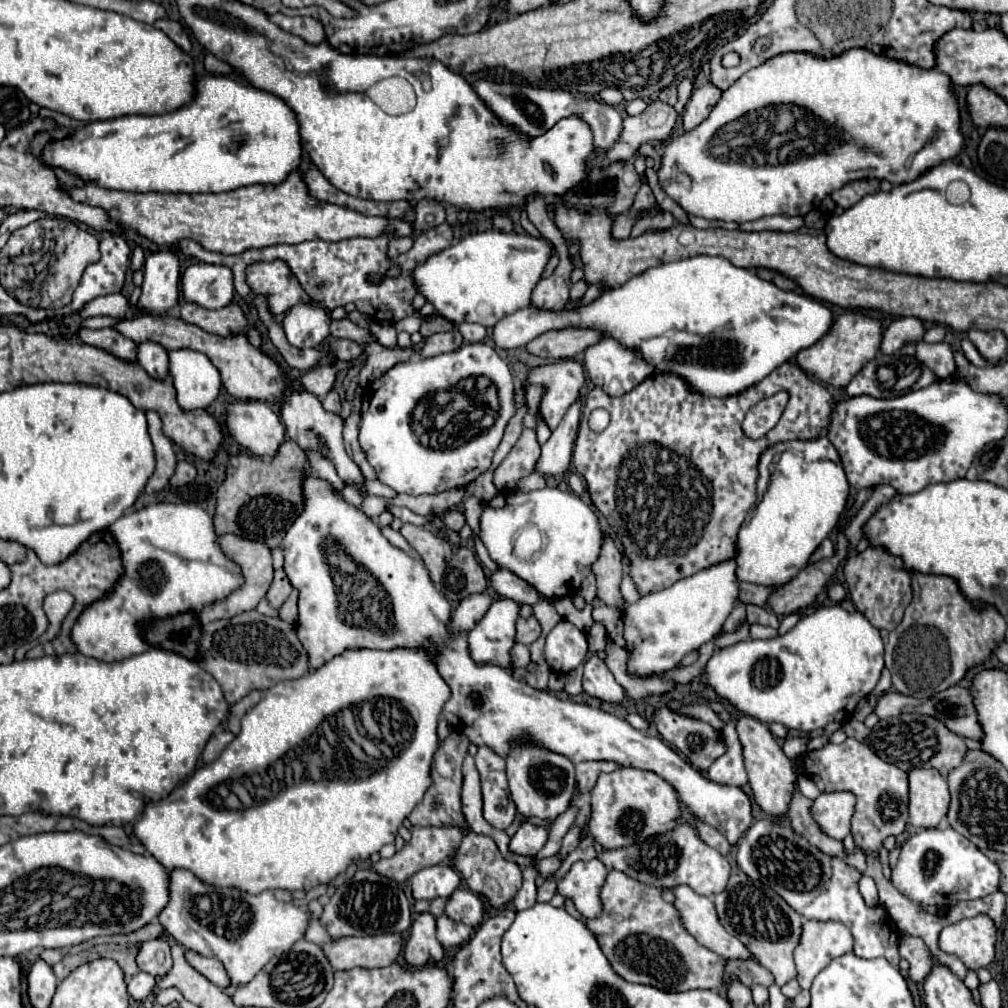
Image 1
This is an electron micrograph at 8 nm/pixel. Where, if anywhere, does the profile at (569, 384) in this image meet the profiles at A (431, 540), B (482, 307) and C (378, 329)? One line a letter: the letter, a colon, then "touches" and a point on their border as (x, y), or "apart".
A: apart
B: apart
C: apart

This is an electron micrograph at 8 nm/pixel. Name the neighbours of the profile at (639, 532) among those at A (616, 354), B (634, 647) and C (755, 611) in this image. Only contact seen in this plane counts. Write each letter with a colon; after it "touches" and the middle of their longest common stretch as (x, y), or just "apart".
A: touches (624, 393)
B: touches (686, 577)
C: apart

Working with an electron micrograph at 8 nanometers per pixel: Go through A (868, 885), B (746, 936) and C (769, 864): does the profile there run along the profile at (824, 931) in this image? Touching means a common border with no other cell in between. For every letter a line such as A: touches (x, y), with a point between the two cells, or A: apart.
A: apart
B: touches (795, 948)
C: touches (837, 921)

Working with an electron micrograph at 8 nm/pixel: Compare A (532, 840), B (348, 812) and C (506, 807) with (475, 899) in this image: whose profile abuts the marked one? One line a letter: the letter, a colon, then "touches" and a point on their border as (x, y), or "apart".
A: apart
B: apart
C: apart

